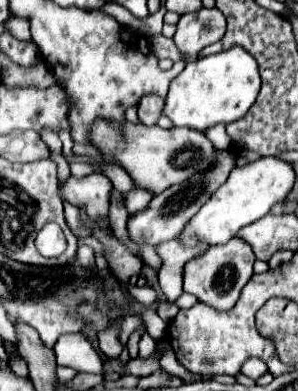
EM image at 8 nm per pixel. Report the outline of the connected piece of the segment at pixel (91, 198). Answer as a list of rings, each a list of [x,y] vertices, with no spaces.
[[[95,170],[93,174],[85,178],[69,176],[67,180],[61,182],[59,192],[69,204],[83,204],[89,218],[99,222],[103,228],[109,224],[109,192],[113,184],[111,180]]]

